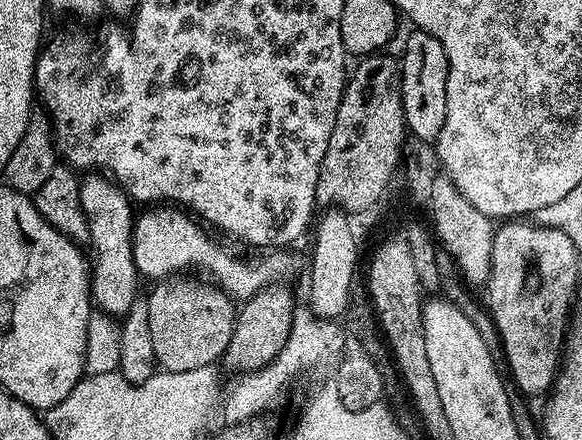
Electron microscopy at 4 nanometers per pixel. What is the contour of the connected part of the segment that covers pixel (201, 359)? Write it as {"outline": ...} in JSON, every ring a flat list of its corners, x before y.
{"outline":[[172,275,156,280,155,290,146,294,149,332,160,370,168,373,197,371,197,367,215,365,227,352,235,326,237,305,218,284,210,284,190,281,187,275]]}

